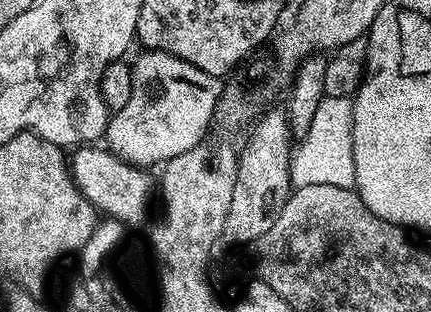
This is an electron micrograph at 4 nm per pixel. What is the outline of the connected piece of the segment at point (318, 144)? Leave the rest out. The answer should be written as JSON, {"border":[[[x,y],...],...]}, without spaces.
{"border":[[[325,95],[318,103],[317,112],[314,113],[306,137],[299,140],[291,156],[291,180],[326,183],[339,188],[355,184],[352,100],[353,98]]]}

